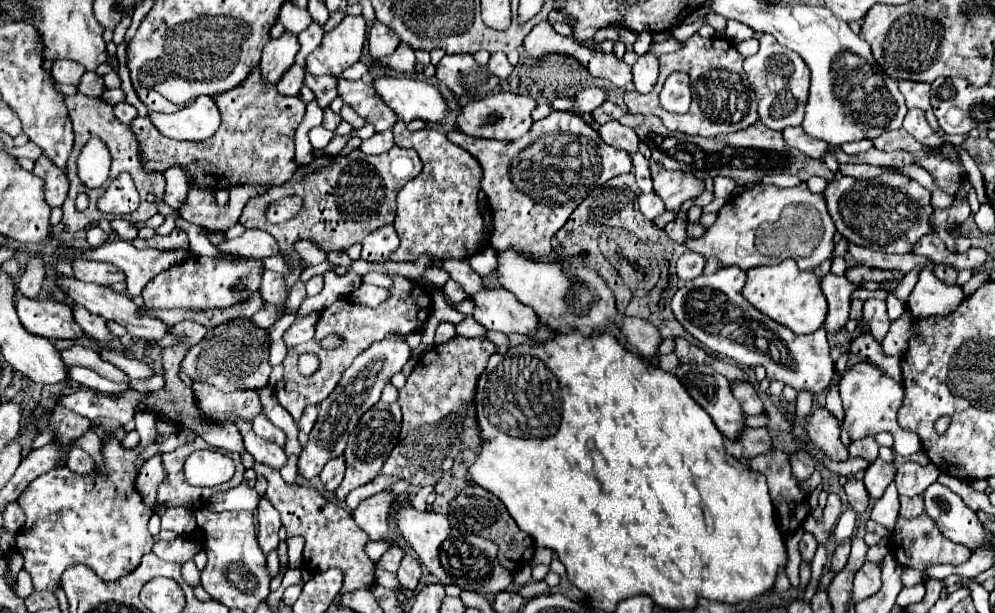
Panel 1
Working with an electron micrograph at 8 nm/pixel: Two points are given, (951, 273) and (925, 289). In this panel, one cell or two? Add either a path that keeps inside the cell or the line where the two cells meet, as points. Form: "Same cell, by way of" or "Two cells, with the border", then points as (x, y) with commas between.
Two cells, with the border (937, 265), (934, 268), (934, 274), (937, 275), (939, 279), (942, 279), (942, 282), (945, 282), (949, 285), (956, 285)

